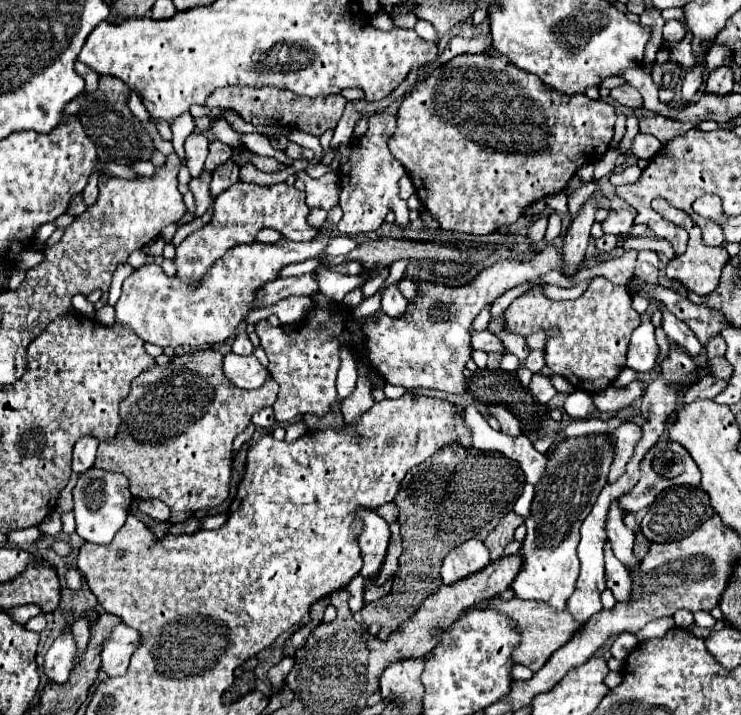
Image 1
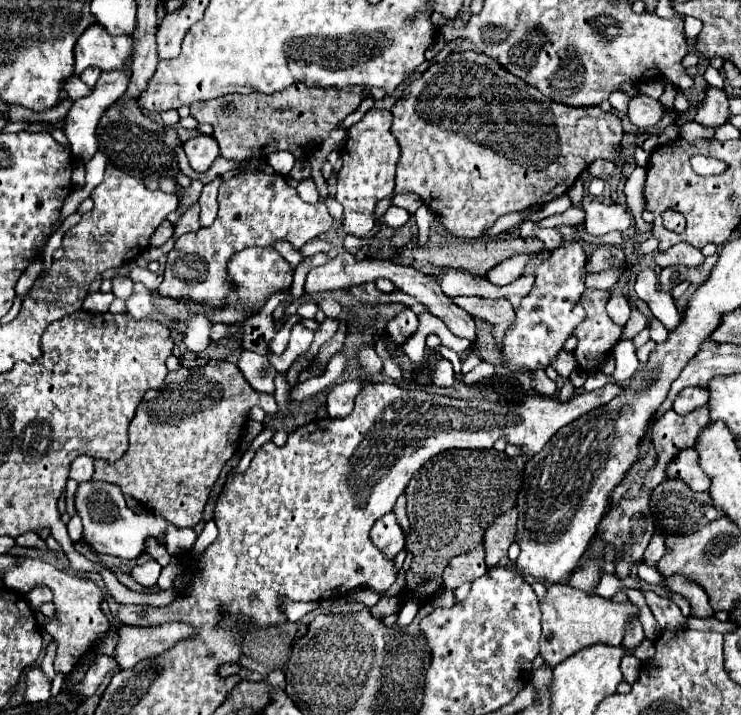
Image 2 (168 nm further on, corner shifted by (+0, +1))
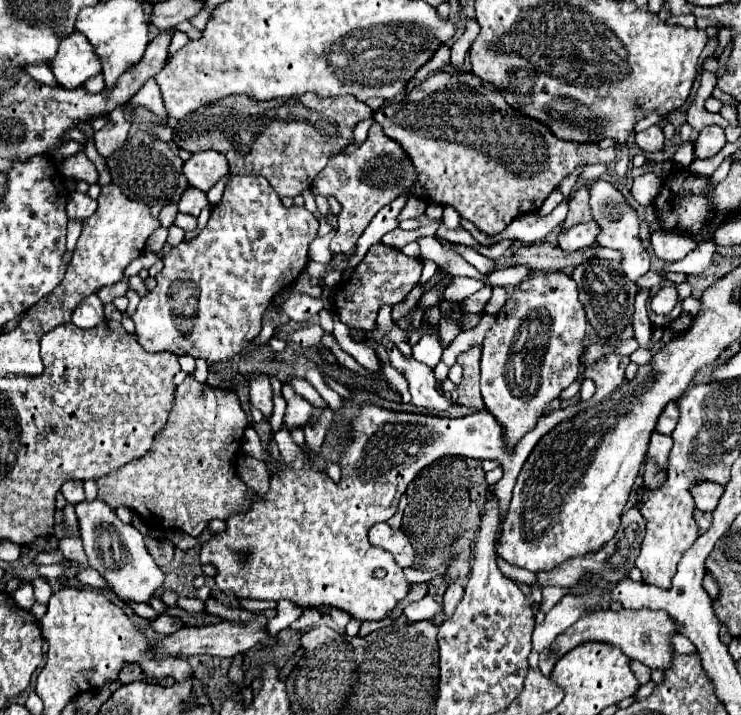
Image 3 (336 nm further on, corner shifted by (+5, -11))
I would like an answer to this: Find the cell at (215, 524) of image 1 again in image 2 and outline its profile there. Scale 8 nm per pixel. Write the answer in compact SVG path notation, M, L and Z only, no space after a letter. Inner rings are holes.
M89 480L87 484L79 484L75 506L83 518L83 536L99 554L117 556L121 560L137 560L145 552L147 538L163 540L163 546L169 550L169 554L183 554L191 550L197 540L197 534L191 528L177 528L153 512L135 514L127 506L121 490L113 484L93 480Z

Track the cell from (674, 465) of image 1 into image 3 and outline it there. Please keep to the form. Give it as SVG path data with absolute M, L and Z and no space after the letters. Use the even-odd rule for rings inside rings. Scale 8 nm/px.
M706 480L690 486L690 494L696 500L696 508L702 512L712 512L716 508L722 492L724 492L724 488L720 484L706 482Z

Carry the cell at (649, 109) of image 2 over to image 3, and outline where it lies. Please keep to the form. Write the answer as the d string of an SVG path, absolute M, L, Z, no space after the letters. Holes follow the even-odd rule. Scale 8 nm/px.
M650 126L642 132L636 132L634 136L636 144L644 150L650 150L650 152L656 152L656 150L662 150L664 146L664 134L660 132L660 126Z

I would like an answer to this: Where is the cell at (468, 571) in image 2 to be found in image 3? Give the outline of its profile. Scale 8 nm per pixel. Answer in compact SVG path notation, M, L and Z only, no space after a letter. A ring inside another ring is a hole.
M450 582L446 592L444 592L444 614L446 616L452 616L458 602L462 600L462 594L464 594L464 586L458 584L458 582Z

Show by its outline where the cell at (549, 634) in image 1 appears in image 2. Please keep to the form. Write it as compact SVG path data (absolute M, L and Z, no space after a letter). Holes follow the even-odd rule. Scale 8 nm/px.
M551 584L547 596L541 602L543 612L543 634L541 634L541 656L547 666L557 666L567 656L575 654L577 648L591 644L611 644L619 646L625 636L625 628L631 620L639 616L639 608L631 602L617 604L613 600L603 600L599 596L589 596L583 590L571 588L567 584Z

